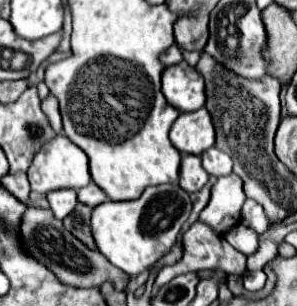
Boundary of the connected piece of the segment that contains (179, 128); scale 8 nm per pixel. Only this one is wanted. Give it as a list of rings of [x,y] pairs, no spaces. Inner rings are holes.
[[[206,108],[180,114],[170,128],[170,142],[182,154],[202,154],[214,146],[214,126]]]

